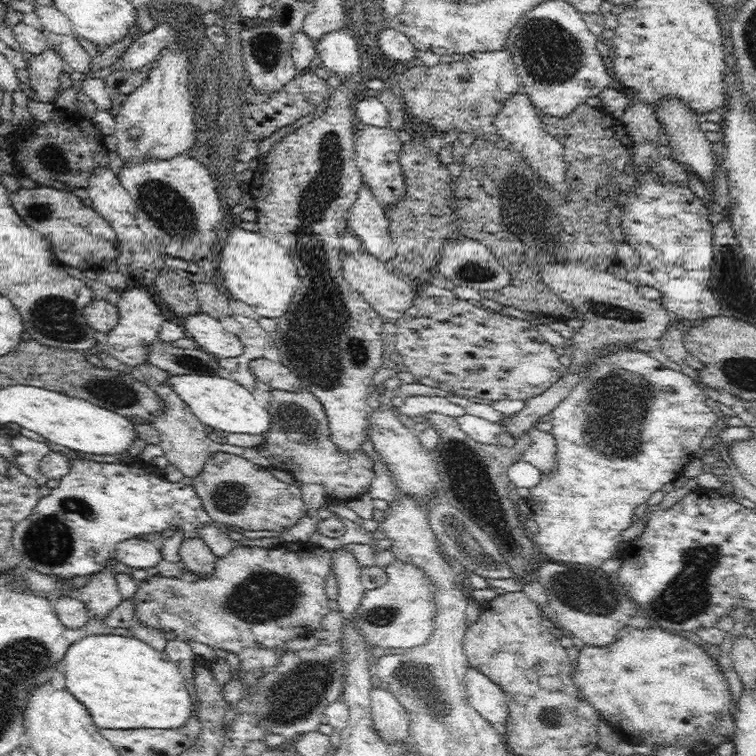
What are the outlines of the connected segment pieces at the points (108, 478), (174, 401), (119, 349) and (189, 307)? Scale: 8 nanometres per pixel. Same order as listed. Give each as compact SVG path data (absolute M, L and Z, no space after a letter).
M75 459L70 462L70 472L58 482L58 488L39 500L32 514L15 526L12 535L13 547L20 555L21 564L40 573L65 579L94 575L105 568L110 558L115 558L115 546L123 540L161 533L170 526L180 524L195 524L197 528L204 528L216 523L204 510L194 487L164 479L160 469L151 463L134 459L120 463Z
M168 380L159 384L155 388L156 394L162 399L163 409L151 420L152 425L159 432L160 443L169 464L178 468L183 477L191 477L196 479L200 476L205 462L212 454L216 452L226 452L232 455L242 456L246 460L257 464L258 466L268 468L271 467L270 459L264 457L262 452L256 448L245 448L240 446L230 446L226 442L226 446L216 446L214 441L208 437L204 431L205 425L191 411L191 408L180 398L180 395L174 391L174 387L170 386Z
M120 288L121 298L118 306L118 322L102 339L106 345L106 353L113 356L130 369L147 362L149 347L154 345L159 337L162 323L165 321L158 306L148 294L146 288Z
M164 267L159 273L154 287L174 316L182 318L203 313L194 292L194 285L188 278L179 276L176 272Z

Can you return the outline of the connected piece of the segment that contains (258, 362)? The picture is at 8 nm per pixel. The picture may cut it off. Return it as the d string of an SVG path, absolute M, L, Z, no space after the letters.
M264 357L256 358L250 362L250 371L258 381L264 382L273 390L298 392L303 386L298 376L282 362L270 361Z

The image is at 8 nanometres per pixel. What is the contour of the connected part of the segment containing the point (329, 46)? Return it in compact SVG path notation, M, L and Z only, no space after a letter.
M348 29L327 32L316 41L315 49L331 73L348 76L361 70L357 39Z

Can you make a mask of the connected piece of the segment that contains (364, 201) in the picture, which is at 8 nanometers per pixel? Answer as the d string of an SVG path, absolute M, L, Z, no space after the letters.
M363 181L355 204L347 214L347 229L362 241L362 248L386 262L394 259L396 248L389 232L385 210Z

